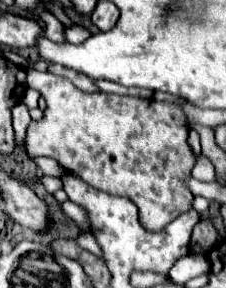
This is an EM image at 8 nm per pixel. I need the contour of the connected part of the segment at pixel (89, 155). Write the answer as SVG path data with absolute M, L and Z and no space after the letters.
M29 69L27 85L37 89L47 101L47 109L41 121L31 121L27 129L27 153L43 155L55 159L65 173L79 177L81 181L93 185L109 195L119 195L131 199L139 209L139 223L147 231L163 231L181 213L191 211L193 193L187 187L187 177L197 163L195 153L187 143L189 121L179 103L141 99L141 97L121 97L109 93L83 93L71 81Z

